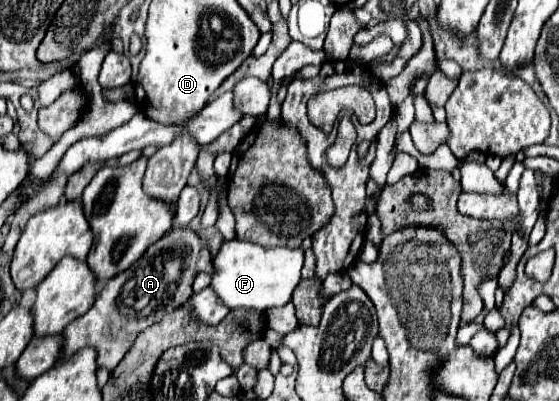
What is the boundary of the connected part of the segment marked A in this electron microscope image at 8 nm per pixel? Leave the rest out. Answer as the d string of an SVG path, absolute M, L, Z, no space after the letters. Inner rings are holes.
M174 226L158 242L154 242L138 262L134 262L122 274L110 278L98 294L94 306L84 316L66 326L66 330L62 332L62 360L74 356L84 346L94 346L98 350L98 366L114 370L142 330L162 320L162 316L170 310L180 308L186 298L194 294L192 282L198 272L214 274L208 244L202 240L200 246L200 236L194 230Z

